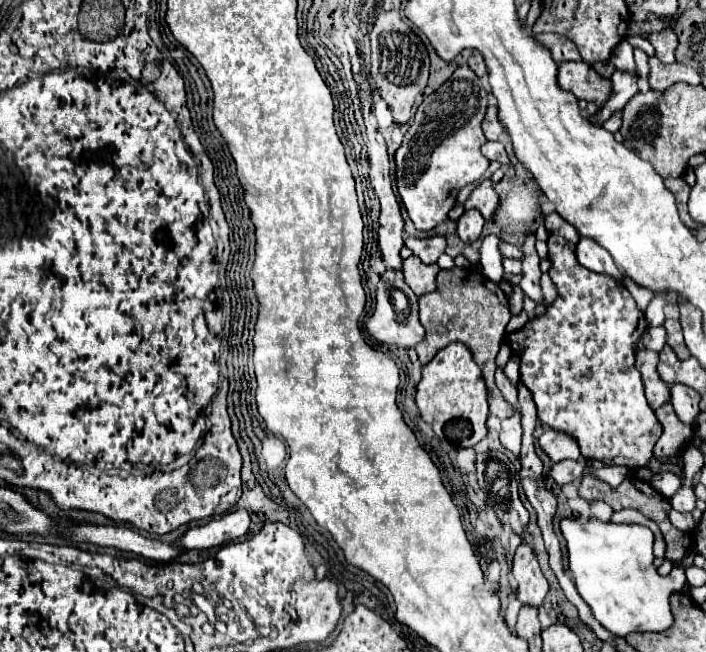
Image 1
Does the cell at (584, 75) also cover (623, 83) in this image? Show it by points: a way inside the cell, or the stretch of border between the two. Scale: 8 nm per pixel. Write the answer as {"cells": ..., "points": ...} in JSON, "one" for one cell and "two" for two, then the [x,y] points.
{"cells":"two","points":[[597,111],[601,111],[603,105],[608,101],[608,98],[611,96],[611,93],[613,92],[613,87],[611,87],[611,77]]}

